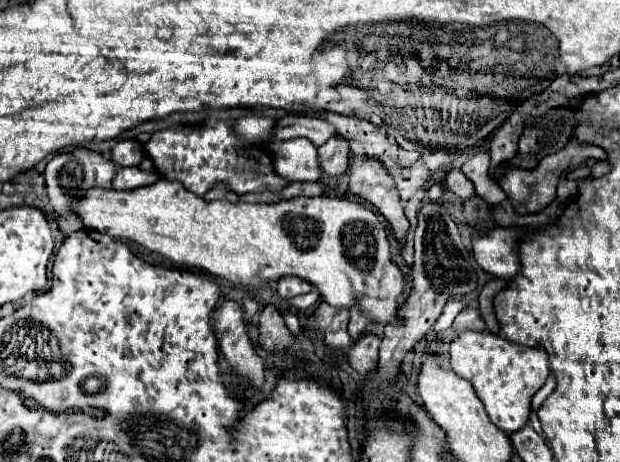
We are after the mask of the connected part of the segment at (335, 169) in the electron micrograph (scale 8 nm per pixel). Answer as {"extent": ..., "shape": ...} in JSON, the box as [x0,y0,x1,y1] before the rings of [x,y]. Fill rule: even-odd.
{"extent":[318,138,352,176],"shape":[[[330,138],[322,148],[318,148],[322,170],[328,176],[346,174],[350,168],[350,154],[352,154],[350,144],[348,140],[342,138]]]}

